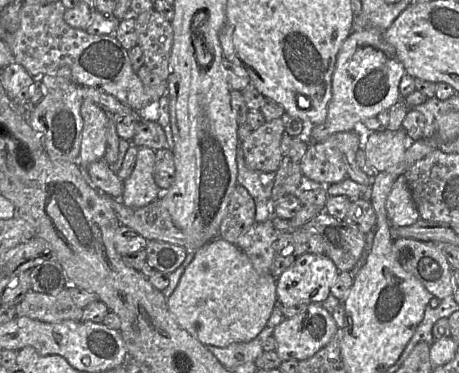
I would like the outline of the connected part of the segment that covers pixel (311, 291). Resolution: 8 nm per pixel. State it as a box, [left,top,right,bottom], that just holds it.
[277,254,339,306]

